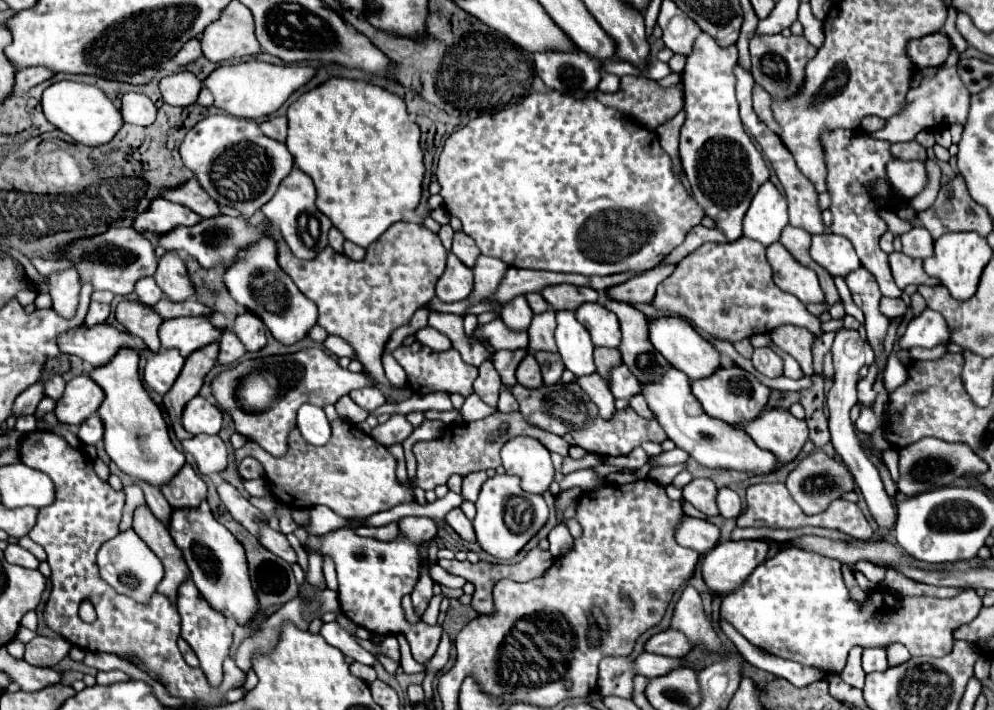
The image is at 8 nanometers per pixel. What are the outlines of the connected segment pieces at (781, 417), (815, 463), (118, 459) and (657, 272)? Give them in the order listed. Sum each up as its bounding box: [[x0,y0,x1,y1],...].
[[745,407,809,465],[787,451,853,515],[89,349,185,487],[605,265,675,305]]

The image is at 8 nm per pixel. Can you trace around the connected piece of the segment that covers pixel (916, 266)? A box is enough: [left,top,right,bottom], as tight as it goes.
[889,253,939,289]

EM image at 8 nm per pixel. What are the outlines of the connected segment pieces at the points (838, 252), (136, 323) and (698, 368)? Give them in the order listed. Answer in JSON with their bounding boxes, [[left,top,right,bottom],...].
[[811,233,861,277],[115,301,163,353],[649,317,721,381]]

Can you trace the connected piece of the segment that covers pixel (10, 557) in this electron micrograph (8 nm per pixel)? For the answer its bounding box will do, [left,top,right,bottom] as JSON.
[5,543,39,569]

